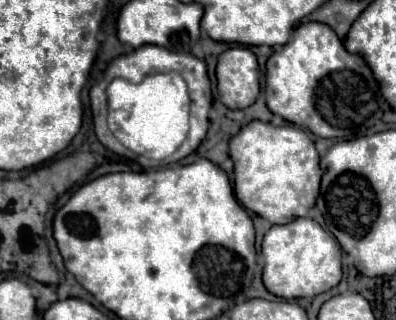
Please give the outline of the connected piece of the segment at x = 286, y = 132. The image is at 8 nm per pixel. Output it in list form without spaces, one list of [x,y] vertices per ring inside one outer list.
[[[253,120],[229,140],[229,156],[235,164],[237,200],[271,224],[287,224],[283,218],[307,216],[315,204],[319,196],[321,168],[315,144],[305,130]]]

